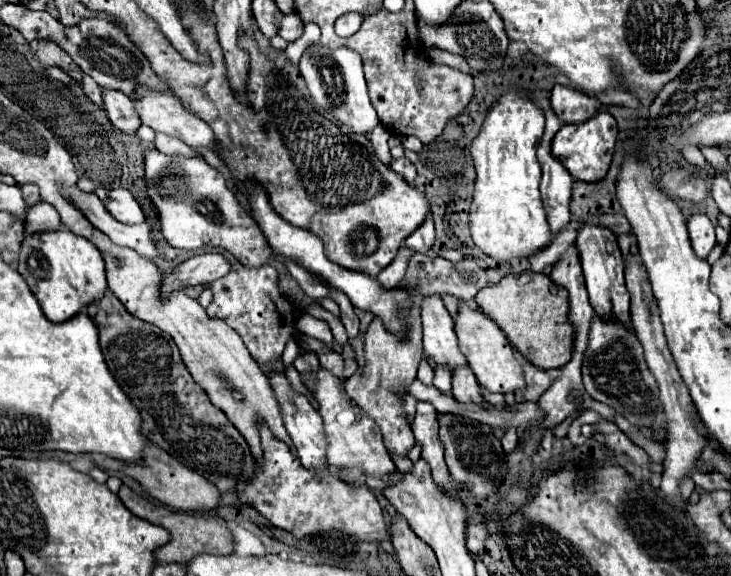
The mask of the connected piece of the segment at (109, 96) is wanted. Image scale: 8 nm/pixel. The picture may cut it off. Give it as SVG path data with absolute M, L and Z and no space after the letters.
M114 89L102 91L102 99L104 99L102 109L106 111L112 125L124 133L134 135L136 129L140 127L140 117L134 109L134 101L122 91L114 91Z

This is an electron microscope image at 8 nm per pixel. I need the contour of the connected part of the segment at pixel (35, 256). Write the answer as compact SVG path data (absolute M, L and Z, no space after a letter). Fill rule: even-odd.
M64 227L60 231L26 235L20 249L18 273L26 279L44 315L52 323L72 319L82 307L96 303L106 293L106 273L100 251L88 239L74 235Z

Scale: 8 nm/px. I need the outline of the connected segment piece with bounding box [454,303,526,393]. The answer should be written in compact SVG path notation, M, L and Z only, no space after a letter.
M462 303L458 305L458 315L454 323L456 323L454 331L458 335L458 347L462 355L466 355L466 361L482 387L494 393L506 393L506 391L516 391L516 389L526 387L522 379L524 377L522 367L514 355L514 349L494 321L490 321L482 311L472 309L466 303Z

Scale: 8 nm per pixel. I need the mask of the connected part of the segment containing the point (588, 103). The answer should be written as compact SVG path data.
M556 85L552 89L550 101L552 109L562 119L562 123L584 123L602 107L602 103L596 97L590 97L584 91L570 89L564 85Z

